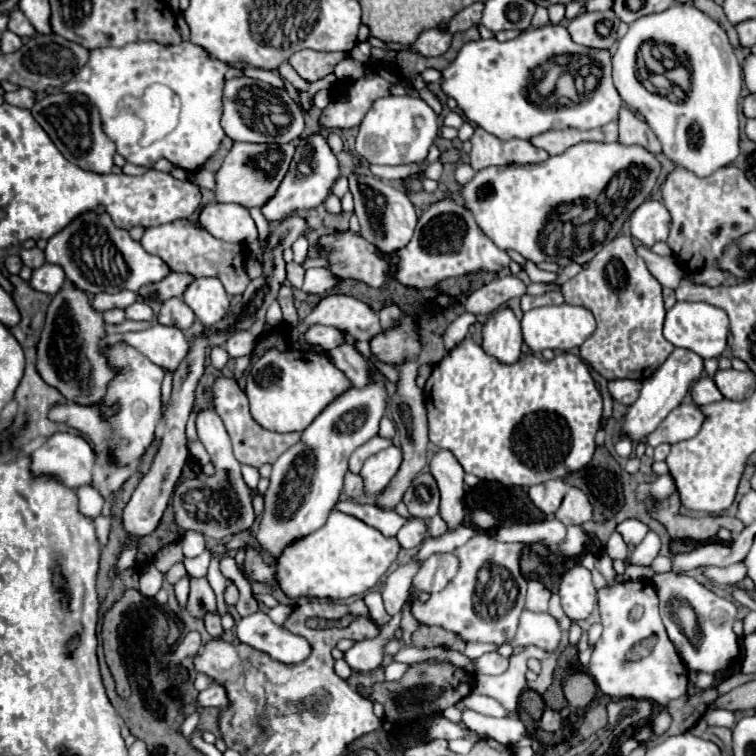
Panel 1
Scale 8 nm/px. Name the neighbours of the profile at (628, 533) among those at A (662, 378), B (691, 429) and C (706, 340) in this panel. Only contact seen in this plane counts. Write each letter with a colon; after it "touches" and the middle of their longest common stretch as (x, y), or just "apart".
A: apart
B: apart
C: apart

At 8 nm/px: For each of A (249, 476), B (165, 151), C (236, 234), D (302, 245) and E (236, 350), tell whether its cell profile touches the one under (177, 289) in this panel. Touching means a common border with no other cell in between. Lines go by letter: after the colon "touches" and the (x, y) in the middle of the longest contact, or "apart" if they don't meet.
A: apart
B: apart
C: apart
D: apart
E: apart

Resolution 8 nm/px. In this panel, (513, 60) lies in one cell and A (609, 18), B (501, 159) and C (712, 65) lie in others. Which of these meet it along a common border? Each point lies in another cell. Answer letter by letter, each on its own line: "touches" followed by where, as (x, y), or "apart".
A: touches (584, 45)
B: touches (498, 137)
C: touches (612, 80)

